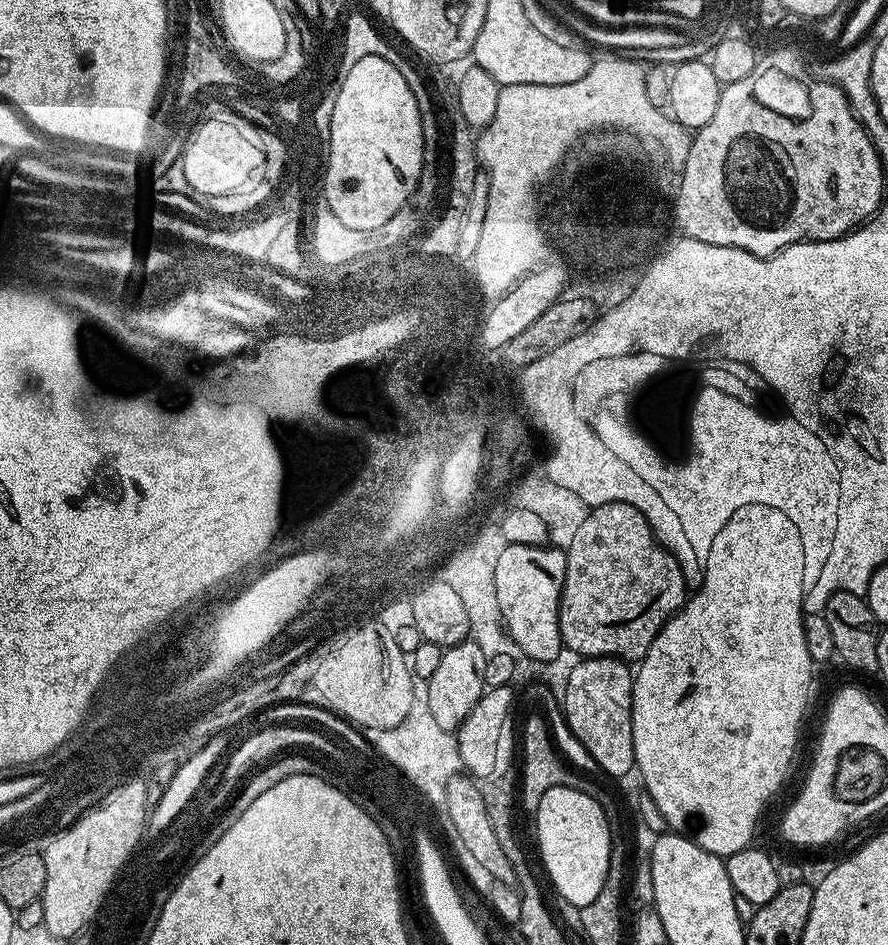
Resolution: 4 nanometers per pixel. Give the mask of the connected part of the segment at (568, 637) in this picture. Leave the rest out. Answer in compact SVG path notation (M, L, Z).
M616 500L610 504L597 504L589 511L582 526L575 532L574 542L566 549L568 561L566 562L566 578L560 595L560 638L565 649L568 648L580 658L590 656L615 656L625 662L639 662L644 659L646 650L650 650L650 642L662 630L662 626L680 611L686 599L686 589L683 582L682 570L674 557L656 540L646 518L634 505Z

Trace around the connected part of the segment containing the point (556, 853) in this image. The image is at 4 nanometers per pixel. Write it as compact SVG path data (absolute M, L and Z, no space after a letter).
M554 786L542 794L542 802L538 802L538 810L534 814L536 820L536 840L540 843L540 860L556 887L556 892L568 904L573 904L576 910L584 908L594 898L598 898L598 890L608 877L608 868L612 864L612 841L614 839L613 825L608 822L604 805L599 804L590 794L577 788Z

